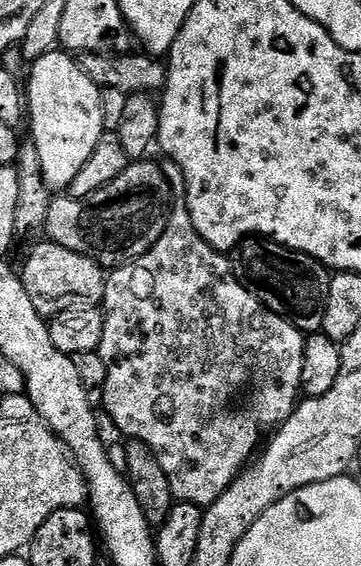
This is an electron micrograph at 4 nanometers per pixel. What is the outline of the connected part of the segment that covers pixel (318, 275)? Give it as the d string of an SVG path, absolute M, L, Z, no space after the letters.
M249 238L240 241L230 256L236 277L274 314L286 318L298 331L316 334L323 329L326 302L333 273L310 254L288 248L277 240Z

